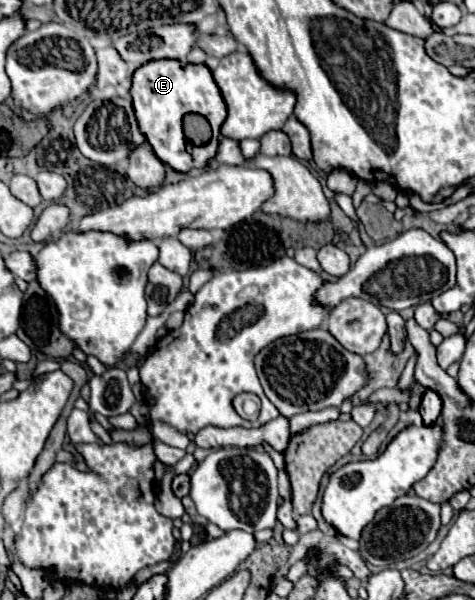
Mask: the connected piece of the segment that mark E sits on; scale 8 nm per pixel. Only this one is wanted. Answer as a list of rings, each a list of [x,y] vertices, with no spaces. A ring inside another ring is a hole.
[[[175,59],[151,61],[133,73],[131,97],[133,97],[133,109],[137,115],[141,133],[147,137],[147,143],[165,165],[169,165],[171,169],[179,173],[187,173],[189,169],[207,167],[213,161],[217,153],[217,145],[219,145],[217,141],[219,129],[225,121],[227,109],[219,93],[219,87],[215,85],[211,77],[211,69],[207,65],[191,65],[191,63],[181,63]],[[189,113],[203,115],[211,123],[213,137],[215,137],[211,143],[203,147],[193,147],[185,139],[183,117]]]

